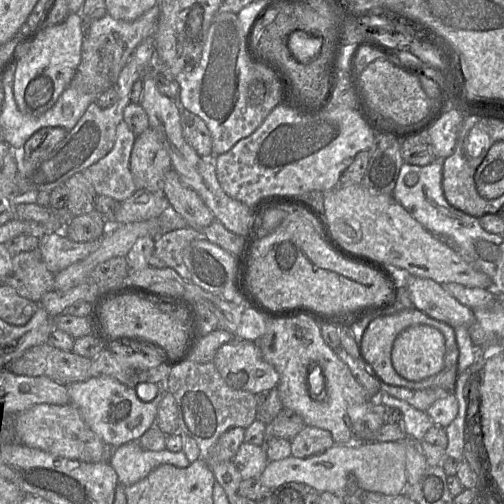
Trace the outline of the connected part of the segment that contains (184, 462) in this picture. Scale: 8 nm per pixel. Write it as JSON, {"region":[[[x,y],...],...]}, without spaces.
{"region":[[[130,441],[114,448],[109,464],[116,472],[118,482],[127,487],[145,478],[159,465],[186,468],[190,462],[183,451],[150,451],[143,449],[137,441]]]}

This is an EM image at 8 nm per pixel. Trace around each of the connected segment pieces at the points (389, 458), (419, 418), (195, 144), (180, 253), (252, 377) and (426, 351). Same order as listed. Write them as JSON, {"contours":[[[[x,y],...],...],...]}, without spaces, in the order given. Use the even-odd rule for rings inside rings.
{"contours":[[[[403,441],[393,442],[353,442],[335,444],[325,452],[307,458],[287,458],[268,461],[259,479],[263,486],[275,489],[288,482],[304,483],[319,493],[331,492],[343,494],[352,492],[348,489],[348,477],[354,475],[360,492],[379,492],[386,495],[405,493],[408,481],[406,474],[406,444]]],[[[382,394],[378,400],[381,400],[386,406],[393,406],[401,411],[403,429],[409,438],[422,441],[426,432],[435,425],[426,412],[416,409],[403,400],[394,397],[382,397]]],[[[178,102],[178,108],[185,140],[202,158],[214,158],[212,138],[206,123],[199,116],[185,109],[181,102]]],[[[187,227],[173,230],[153,239],[155,250],[149,261],[149,267],[172,269],[184,280],[190,280],[190,273],[183,261],[185,249],[193,241],[207,240],[203,230]]],[[[233,339],[223,344],[212,361],[225,382],[233,389],[259,394],[277,387],[279,374],[262,357],[254,341]]],[[[417,324],[398,334],[393,342],[391,361],[403,378],[418,382],[444,368],[445,338],[435,327]]]]}

